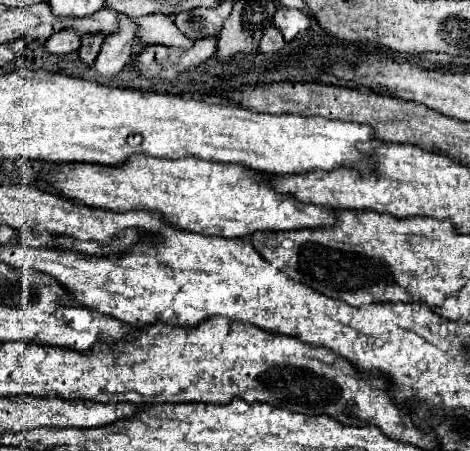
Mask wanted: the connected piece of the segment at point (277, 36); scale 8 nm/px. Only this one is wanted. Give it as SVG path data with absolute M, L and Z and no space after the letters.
M269 27L265 31L265 35L263 35L263 39L261 39L259 53L261 55L275 55L275 53L279 53L283 49L283 45L285 45L285 41L281 39L281 33L277 29Z

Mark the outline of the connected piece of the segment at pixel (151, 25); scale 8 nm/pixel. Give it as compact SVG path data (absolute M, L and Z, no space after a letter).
M147 15L133 19L137 25L137 39L141 45L167 45L179 49L191 49L193 41L187 39L171 21L169 15Z

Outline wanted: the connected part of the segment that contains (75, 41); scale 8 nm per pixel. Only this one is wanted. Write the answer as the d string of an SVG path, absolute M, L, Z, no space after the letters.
M61 31L55 33L53 37L49 37L49 41L45 43L45 49L53 55L65 55L65 53L73 53L81 47L81 37L79 33L73 31Z

